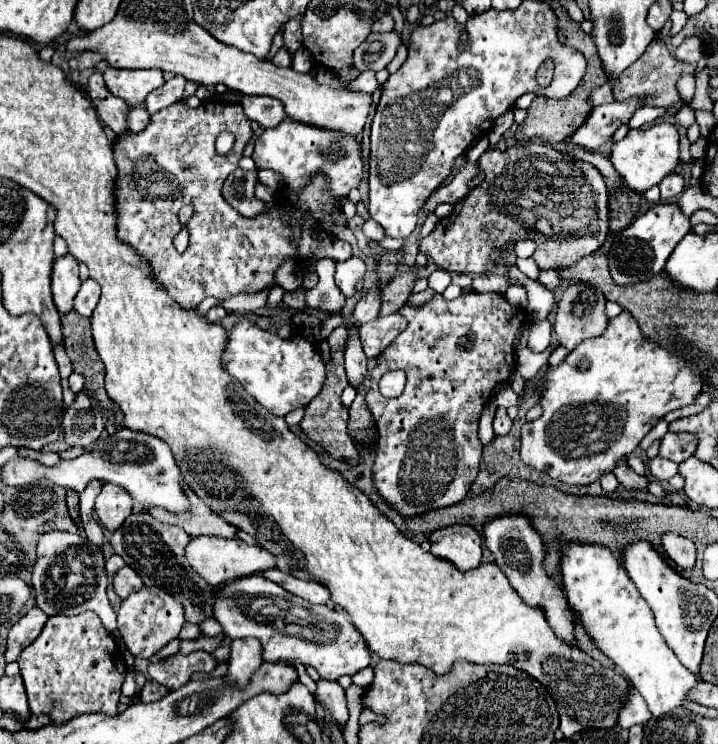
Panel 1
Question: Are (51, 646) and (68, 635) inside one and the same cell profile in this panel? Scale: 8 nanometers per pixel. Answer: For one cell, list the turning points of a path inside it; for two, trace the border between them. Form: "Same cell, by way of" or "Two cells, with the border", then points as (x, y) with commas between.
Same cell, by way of (58, 637)

